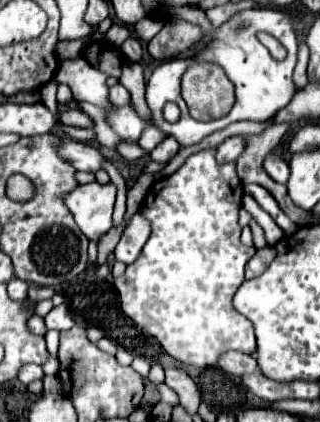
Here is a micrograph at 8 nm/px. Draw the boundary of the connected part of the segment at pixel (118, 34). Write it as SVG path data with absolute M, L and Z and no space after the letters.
M114 23L114 25L106 31L106 39L112 41L112 43L116 43L118 47L120 47L128 37L130 37L130 29L124 27L124 25L118 25L118 23Z

